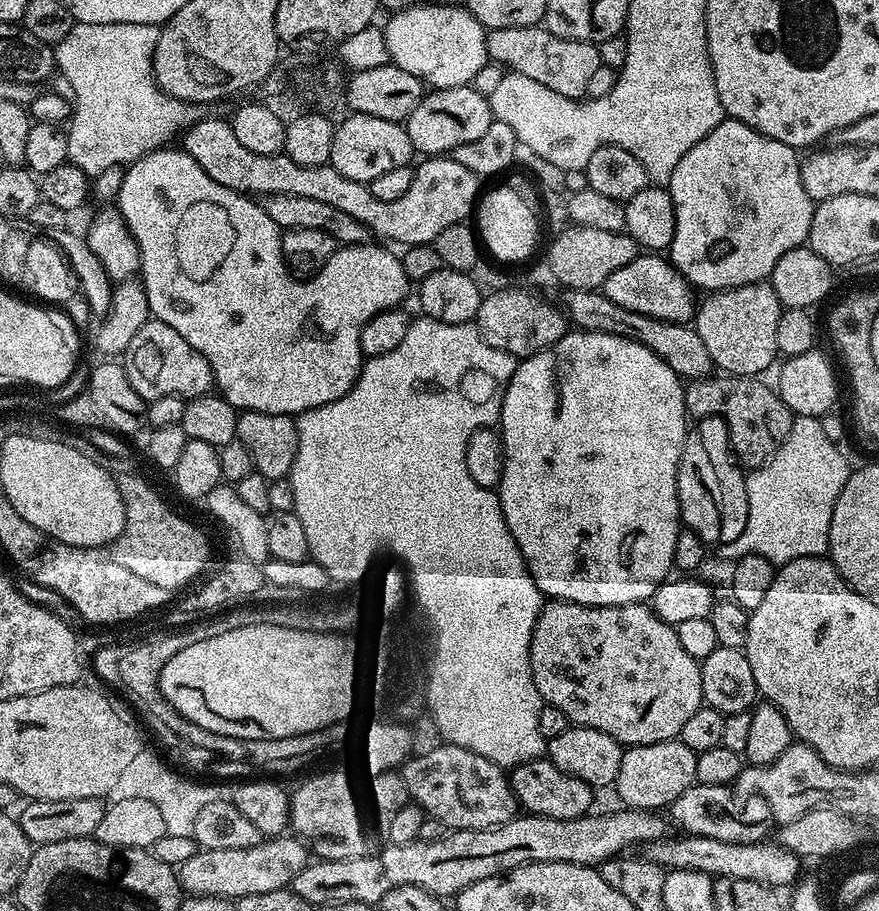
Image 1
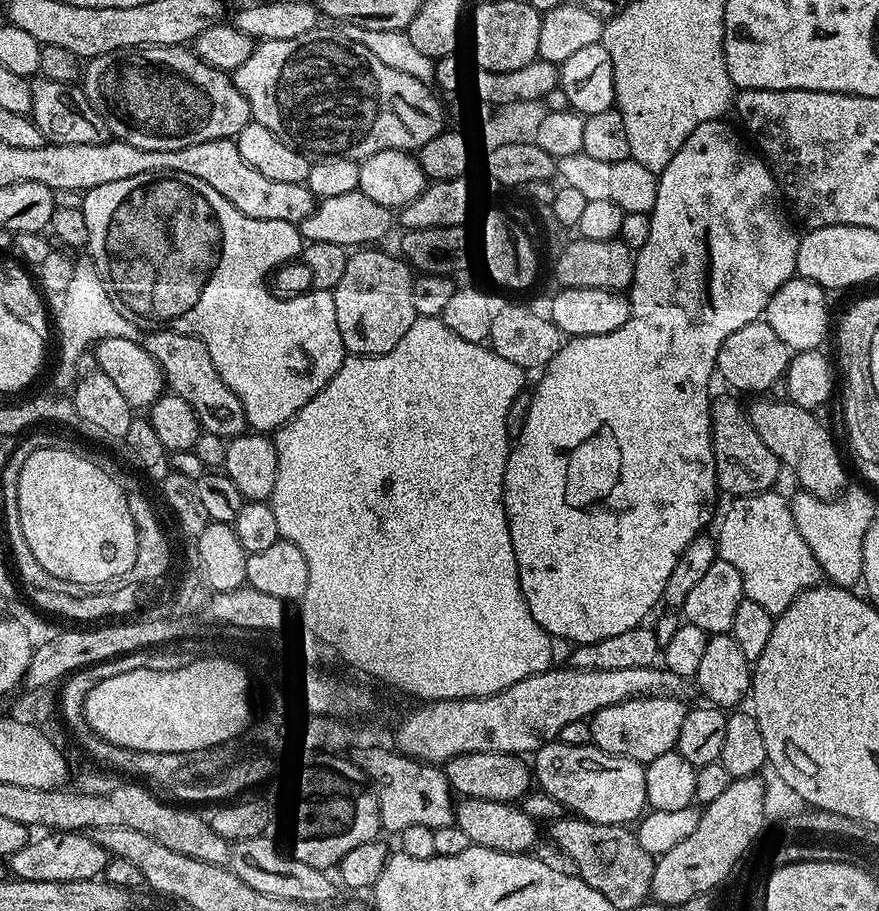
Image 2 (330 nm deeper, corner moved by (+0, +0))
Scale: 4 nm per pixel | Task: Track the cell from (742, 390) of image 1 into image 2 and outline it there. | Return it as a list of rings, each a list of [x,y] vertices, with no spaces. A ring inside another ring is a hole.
[[[711,397],[712,402],[712,449],[716,463],[716,487],[721,493],[729,492],[729,497],[753,496],[759,492],[775,489],[776,479],[782,473],[780,460],[766,447],[766,442],[758,438],[758,430],[750,422],[745,405],[735,400],[737,397]]]

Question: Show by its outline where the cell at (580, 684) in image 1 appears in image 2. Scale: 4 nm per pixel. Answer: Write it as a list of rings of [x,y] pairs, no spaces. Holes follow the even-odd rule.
[[[637,698],[614,706],[606,706],[590,717],[592,743],[606,754],[625,756],[648,765],[654,758],[673,751],[686,704],[680,698]]]

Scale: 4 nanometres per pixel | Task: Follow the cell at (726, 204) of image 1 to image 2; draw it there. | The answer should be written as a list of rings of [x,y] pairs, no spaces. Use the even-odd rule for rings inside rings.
[[[723,119],[702,122],[702,126],[698,126],[698,130],[694,130],[694,134],[690,134],[690,138],[686,138],[686,142],[682,142],[682,150],[678,150],[678,154],[674,154],[674,158],[670,158],[670,162],[658,174],[657,201],[654,202],[650,213],[650,235],[646,237],[646,246],[642,246],[635,253],[636,265],[634,266],[634,278],[632,279],[632,287],[630,289],[632,309],[630,310],[630,318],[626,322],[626,326],[622,326],[610,334],[602,334],[601,336],[573,336],[565,339],[561,343],[558,354],[554,354],[552,361],[539,373],[539,376],[541,376],[540,381],[536,384],[536,393],[533,394],[532,401],[528,404],[528,413],[525,414],[524,425],[520,428],[520,441],[517,444],[515,441],[511,445],[508,453],[508,461],[506,462],[506,470],[504,471],[504,508],[508,515],[508,529],[510,530],[510,538],[514,546],[514,558],[518,566],[520,589],[526,598],[528,609],[534,618],[534,622],[538,622],[538,626],[542,626],[542,630],[546,630],[549,636],[555,638],[557,641],[569,640],[569,645],[572,646],[602,642],[604,638],[614,638],[614,634],[626,634],[626,630],[641,627],[647,621],[644,619],[648,615],[650,615],[649,617],[653,615],[652,607],[656,603],[657,605],[661,603],[663,591],[666,590],[666,580],[673,573],[674,565],[678,563],[678,558],[682,558],[682,550],[686,550],[686,546],[690,546],[693,538],[701,535],[705,531],[704,524],[711,522],[712,511],[716,508],[718,489],[716,487],[716,463],[714,462],[714,450],[712,449],[712,402],[710,391],[708,392],[708,383],[711,382],[712,376],[714,380],[714,377],[717,375],[716,359],[718,358],[718,350],[722,350],[722,342],[726,342],[726,338],[730,338],[730,334],[734,334],[734,330],[742,330],[742,326],[761,319],[766,306],[770,302],[770,298],[774,298],[776,291],[787,280],[793,279],[796,276],[796,259],[798,258],[800,236],[798,232],[795,232],[788,225],[788,220],[784,217],[783,210],[780,209],[780,204],[782,205],[782,193],[776,187],[776,179],[772,177],[772,171],[769,170],[767,163],[755,151],[752,151],[753,153],[747,152],[740,145],[739,138],[732,133],[731,126],[724,123],[725,121]]]

